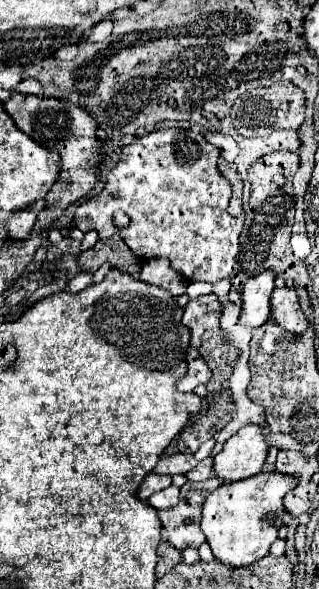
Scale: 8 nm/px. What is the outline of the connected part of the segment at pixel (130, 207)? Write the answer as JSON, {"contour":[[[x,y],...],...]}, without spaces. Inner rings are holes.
{"contour":[[[161,129],[143,137],[135,137],[129,145],[121,149],[121,159],[107,175],[103,191],[77,207],[75,223],[83,233],[97,231],[99,239],[107,239],[109,235],[119,233],[127,247],[141,259],[167,257],[171,261],[171,267],[187,283],[217,283],[221,279],[227,279],[235,263],[243,219],[235,219],[227,213],[231,185],[217,169],[217,157],[219,149],[205,141],[203,135],[197,135],[189,129]],[[117,209],[123,209],[131,219],[131,223],[123,229],[115,227],[113,223],[113,213]]]}

